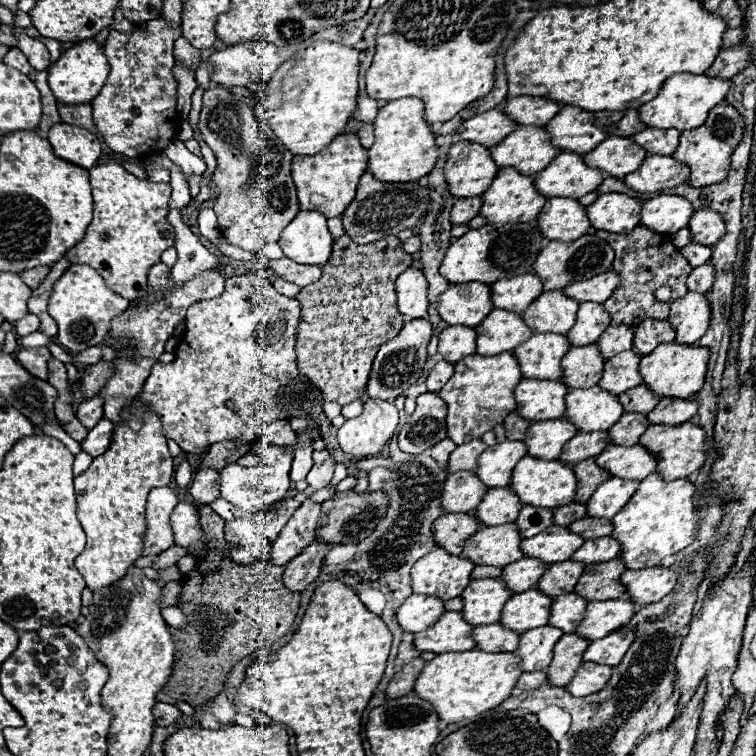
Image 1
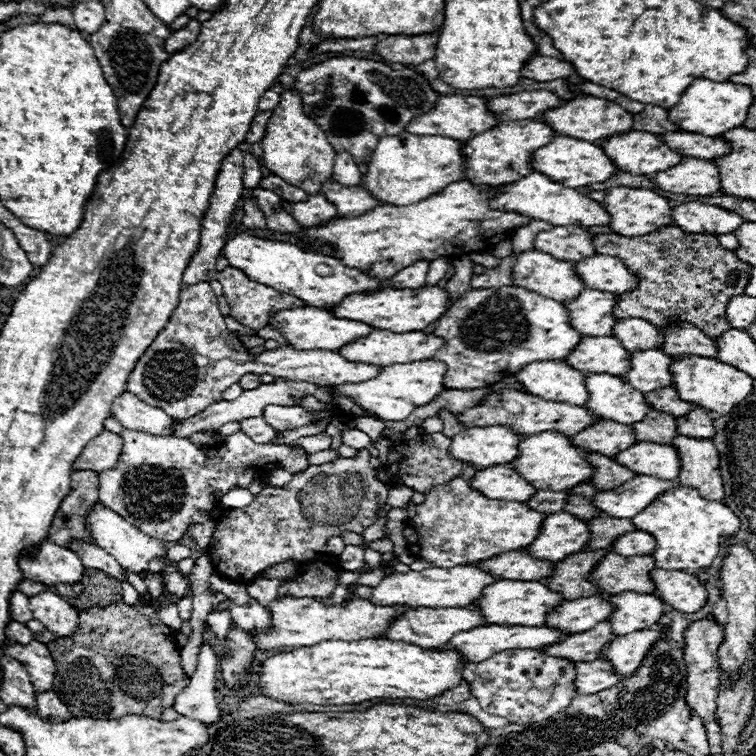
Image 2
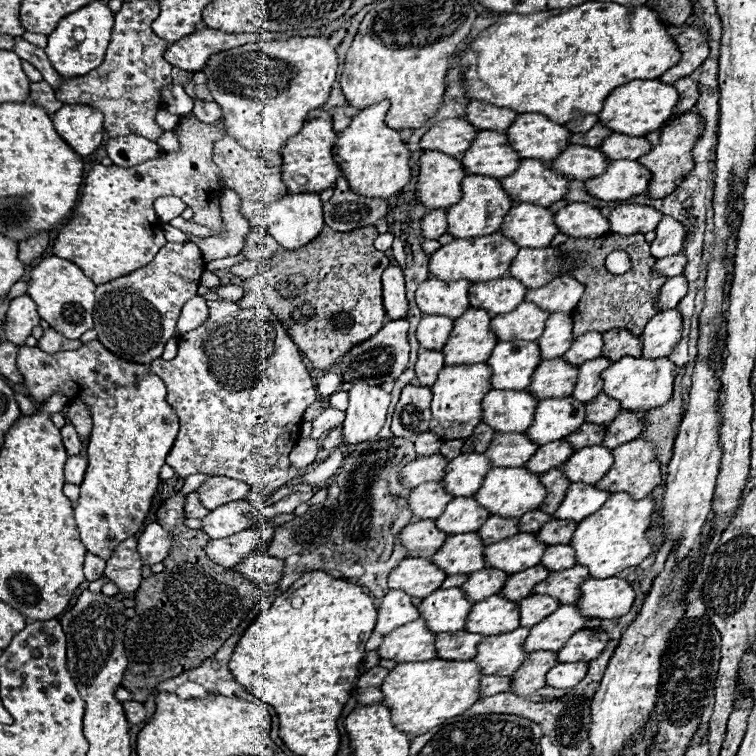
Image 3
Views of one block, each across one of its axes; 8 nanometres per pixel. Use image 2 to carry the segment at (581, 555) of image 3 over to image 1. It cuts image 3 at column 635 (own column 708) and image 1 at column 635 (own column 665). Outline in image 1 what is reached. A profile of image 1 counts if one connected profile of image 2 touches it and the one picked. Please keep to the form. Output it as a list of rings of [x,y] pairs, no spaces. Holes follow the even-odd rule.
[[[654,472],[640,482],[638,492],[630,498],[626,508],[612,518],[612,538],[622,544],[620,558],[630,570],[658,566],[662,558],[676,554],[694,542],[700,522],[706,516],[706,506],[698,504],[696,496],[696,486],[688,478],[666,482],[658,472]]]

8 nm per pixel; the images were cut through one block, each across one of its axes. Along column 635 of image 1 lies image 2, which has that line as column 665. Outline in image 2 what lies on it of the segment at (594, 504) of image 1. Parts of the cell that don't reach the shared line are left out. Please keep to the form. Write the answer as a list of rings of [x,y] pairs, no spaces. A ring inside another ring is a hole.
[[[636,476],[628,484],[620,488],[598,492],[594,496],[594,506],[614,518],[632,518],[644,510],[644,506],[652,504],[656,496],[662,496],[668,488],[676,488],[672,480],[660,480],[654,476]]]

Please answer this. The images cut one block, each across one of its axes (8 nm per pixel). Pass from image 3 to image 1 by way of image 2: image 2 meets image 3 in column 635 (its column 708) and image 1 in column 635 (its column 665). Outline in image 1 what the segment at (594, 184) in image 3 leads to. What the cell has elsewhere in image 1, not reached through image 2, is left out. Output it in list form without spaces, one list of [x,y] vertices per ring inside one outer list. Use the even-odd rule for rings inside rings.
[[[648,156],[636,172],[624,176],[624,182],[636,192],[654,192],[674,188],[688,182],[690,166],[674,160],[672,156]]]

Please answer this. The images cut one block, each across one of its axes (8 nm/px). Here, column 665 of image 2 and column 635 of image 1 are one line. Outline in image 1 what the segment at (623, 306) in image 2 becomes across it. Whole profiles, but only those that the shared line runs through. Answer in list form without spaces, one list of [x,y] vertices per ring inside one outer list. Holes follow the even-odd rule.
[[[636,226],[628,234],[612,234],[606,230],[596,230],[596,236],[606,240],[614,250],[616,258],[612,264],[612,270],[620,274],[620,288],[604,302],[604,308],[612,314],[614,326],[638,326],[646,318],[666,320],[668,318],[668,302],[656,300],[656,290],[660,286],[670,286],[672,298],[686,296],[686,278],[692,272],[690,264],[682,260],[680,250],[672,244],[672,238],[668,234],[658,234],[646,226]]]

